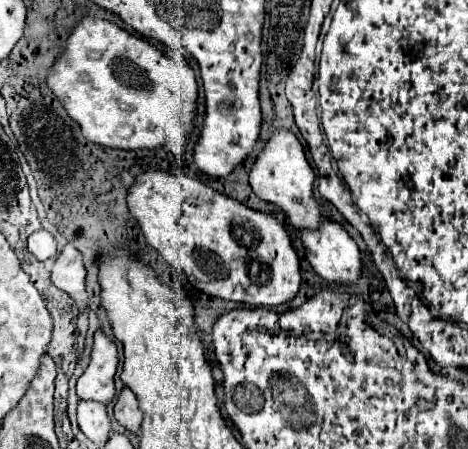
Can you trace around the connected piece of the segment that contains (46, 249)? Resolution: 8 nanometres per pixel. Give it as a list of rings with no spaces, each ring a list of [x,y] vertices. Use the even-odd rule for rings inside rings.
[[[38,230],[34,234],[30,234],[28,238],[28,250],[40,260],[48,260],[48,258],[54,258],[56,256],[56,240],[50,232],[46,230]]]

